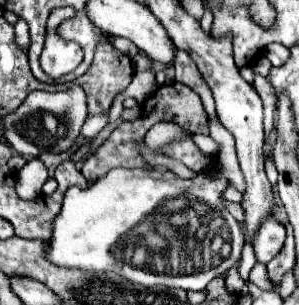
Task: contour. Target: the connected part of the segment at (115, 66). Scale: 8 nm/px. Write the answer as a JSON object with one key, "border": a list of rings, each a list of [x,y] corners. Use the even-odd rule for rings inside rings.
{"border":[[[105,36],[95,48],[95,60],[91,68],[73,83],[81,84],[87,92],[89,116],[103,114],[111,108],[113,98],[123,92],[135,74],[131,56],[119,52],[111,38]]]}

